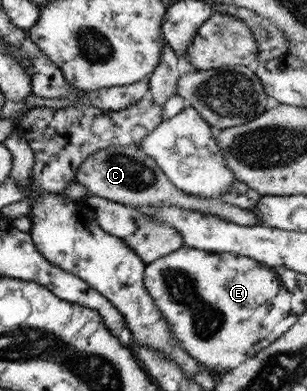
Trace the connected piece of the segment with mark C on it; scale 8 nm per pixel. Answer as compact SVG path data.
M118 146L115 150L110 147L91 152L78 165L75 179L85 186L90 195L132 207L157 207L174 205L181 209L198 211L205 215L219 216L223 221L233 222L240 226L257 224L257 216L250 209L238 208L236 205L225 203L220 199L198 198L178 190L156 166L156 163L142 152L140 147Z

